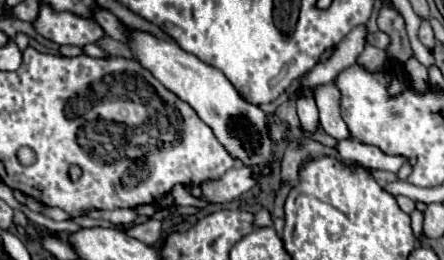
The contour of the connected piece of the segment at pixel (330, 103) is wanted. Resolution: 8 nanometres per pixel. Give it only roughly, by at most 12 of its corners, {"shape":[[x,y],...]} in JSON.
{"shape":[[333,83],[311,89],[323,129],[337,141],[351,137]]}

